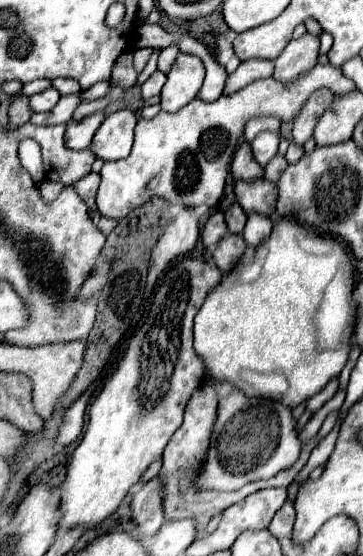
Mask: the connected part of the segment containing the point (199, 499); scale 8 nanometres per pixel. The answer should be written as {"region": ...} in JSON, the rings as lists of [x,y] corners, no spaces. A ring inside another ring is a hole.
{"region":[[[200,385],[192,399],[188,401],[186,405],[186,413],[184,413],[184,423],[182,427],[172,435],[170,443],[166,445],[164,449],[164,465],[162,465],[162,481],[164,481],[164,513],[166,513],[166,519],[194,519],[198,529],[202,531],[208,521],[218,515],[220,511],[224,511],[226,507],[246,499],[248,495],[252,495],[254,491],[260,491],[260,489],[268,489],[268,487],[288,487],[292,483],[292,479],[296,477],[296,473],[306,465],[312,449],[320,443],[320,435],[312,437],[310,441],[304,443],[304,453],[300,455],[300,459],[288,469],[288,473],[278,473],[266,481],[252,481],[248,485],[244,485],[242,489],[238,491],[232,491],[232,493],[220,493],[220,491],[206,491],[206,493],[196,493],[192,483],[196,481],[198,473],[200,473],[200,467],[206,459],[206,453],[208,453],[208,443],[210,443],[210,433],[212,433],[212,425],[216,421],[216,407],[218,407],[218,395],[216,395],[216,389],[212,385]]]}

